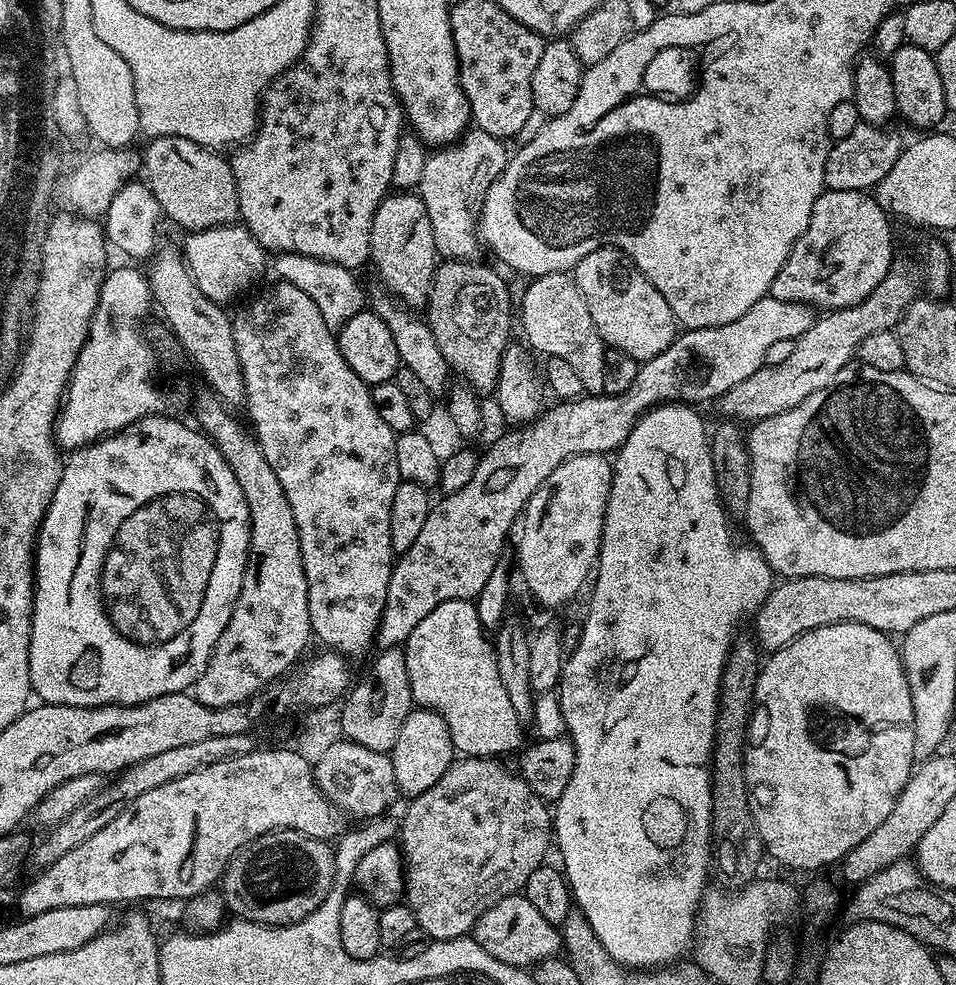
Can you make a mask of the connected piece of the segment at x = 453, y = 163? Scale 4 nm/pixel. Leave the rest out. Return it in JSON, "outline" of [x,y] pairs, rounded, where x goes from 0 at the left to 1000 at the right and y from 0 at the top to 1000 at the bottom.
{"outline":[[[495,129],[486,133],[484,139],[476,146],[457,149],[446,164],[446,173],[441,173],[441,185],[437,188],[437,197],[444,203],[446,213],[450,217],[450,229],[454,234],[454,250],[461,261],[470,264],[497,265],[504,256],[504,245],[500,235],[502,214],[506,208],[513,189],[523,179],[523,175],[531,168],[532,151],[527,151],[528,143],[521,138],[508,136],[503,130]]]}

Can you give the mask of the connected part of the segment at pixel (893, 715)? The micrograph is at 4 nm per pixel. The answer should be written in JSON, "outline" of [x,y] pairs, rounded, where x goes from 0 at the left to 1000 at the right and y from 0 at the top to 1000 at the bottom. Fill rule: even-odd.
{"outline":[[[865,634],[841,642],[827,650],[820,658],[811,659],[804,670],[798,671],[795,686],[791,690],[791,705],[787,717],[787,725],[782,729],[782,749],[778,760],[778,785],[782,809],[787,815],[787,829],[791,836],[791,846],[799,856],[802,868],[809,869],[816,877],[824,881],[838,881],[841,885],[849,885],[864,877],[873,878],[882,873],[885,866],[893,863],[897,855],[902,855],[918,839],[931,822],[939,814],[944,802],[950,797],[959,775],[956,770],[956,713],[952,705],[950,689],[946,683],[946,673],[936,653],[932,654],[930,643],[919,642],[905,634]]]}

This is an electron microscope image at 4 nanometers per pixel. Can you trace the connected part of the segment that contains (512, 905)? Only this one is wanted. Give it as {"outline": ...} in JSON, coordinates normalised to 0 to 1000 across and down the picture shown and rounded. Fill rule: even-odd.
{"outline":[[[546,908],[530,910],[509,922],[498,936],[496,953],[504,964],[508,964],[508,969],[521,973],[521,977],[547,984],[560,981],[564,975],[574,975],[588,962],[585,941],[571,936],[571,932],[567,932],[563,923],[554,920]]]}

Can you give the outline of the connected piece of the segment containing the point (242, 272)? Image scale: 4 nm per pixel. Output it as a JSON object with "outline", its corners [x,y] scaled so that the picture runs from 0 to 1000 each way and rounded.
{"outline":[[[254,226],[230,227],[227,231],[197,236],[194,241],[192,252],[190,251],[192,267],[200,272],[207,294],[211,294],[215,303],[228,310],[237,310],[237,305],[257,295],[276,276],[278,253],[268,245],[264,235],[255,230]]]}

